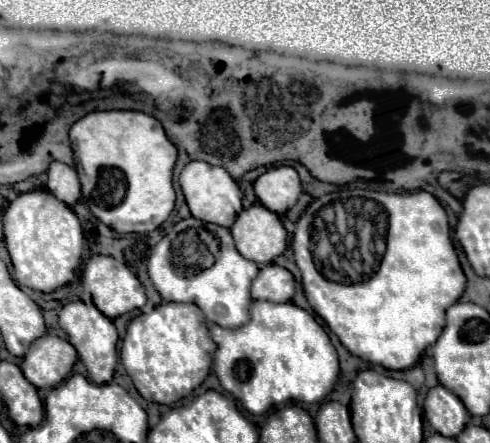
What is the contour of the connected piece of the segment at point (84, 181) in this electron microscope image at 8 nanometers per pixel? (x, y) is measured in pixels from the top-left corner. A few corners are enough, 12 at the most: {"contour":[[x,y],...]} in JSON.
{"contour":[[91,112],[69,130],[81,202],[119,234],[175,206],[159,120]]}

